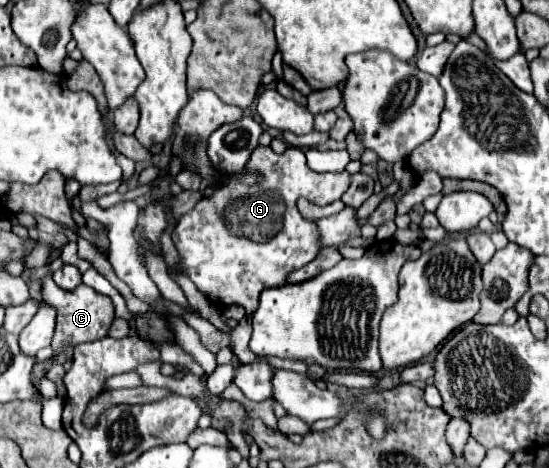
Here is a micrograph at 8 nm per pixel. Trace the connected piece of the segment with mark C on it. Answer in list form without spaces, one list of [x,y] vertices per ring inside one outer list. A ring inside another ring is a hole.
[[[46,276],[42,280],[42,298],[44,302],[52,304],[58,310],[58,320],[56,320],[56,334],[52,340],[52,350],[54,356],[58,352],[62,352],[66,346],[76,346],[80,340],[100,340],[104,336],[108,336],[108,328],[112,324],[112,320],[116,318],[114,314],[114,304],[108,296],[96,292],[94,288],[80,284],[76,290],[66,292],[62,288],[56,286],[56,282],[52,280],[52,276]]]

